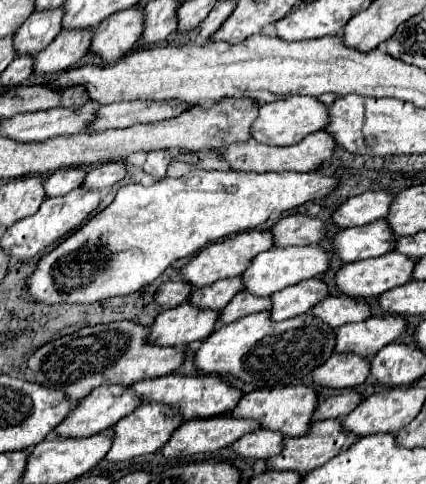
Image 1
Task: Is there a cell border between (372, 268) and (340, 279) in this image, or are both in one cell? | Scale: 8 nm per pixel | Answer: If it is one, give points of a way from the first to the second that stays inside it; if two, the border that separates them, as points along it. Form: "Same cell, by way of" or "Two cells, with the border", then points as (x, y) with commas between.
Same cell, by way of (358, 268)

